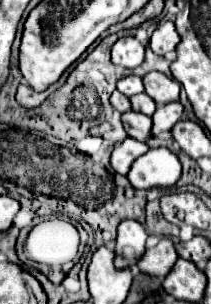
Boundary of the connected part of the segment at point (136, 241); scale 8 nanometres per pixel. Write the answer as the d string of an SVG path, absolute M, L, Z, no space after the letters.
M123 220L119 224L117 240L113 250L117 250L115 266L123 270L125 266L135 266L145 254L145 240L147 232L137 220Z

